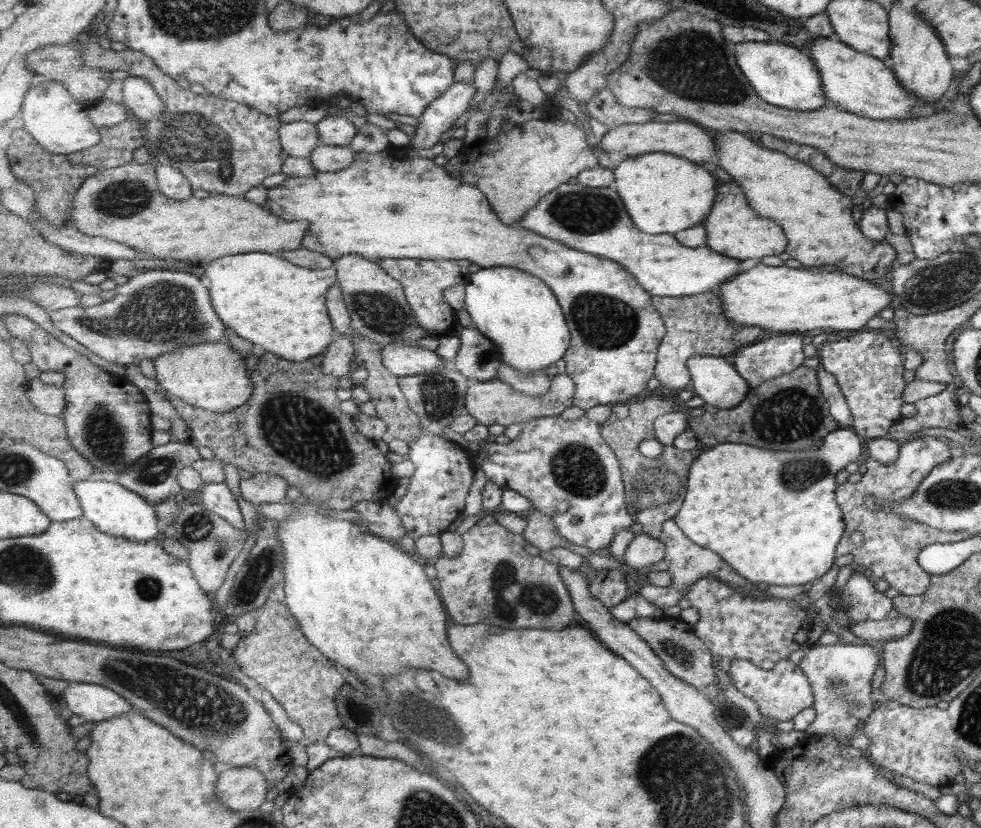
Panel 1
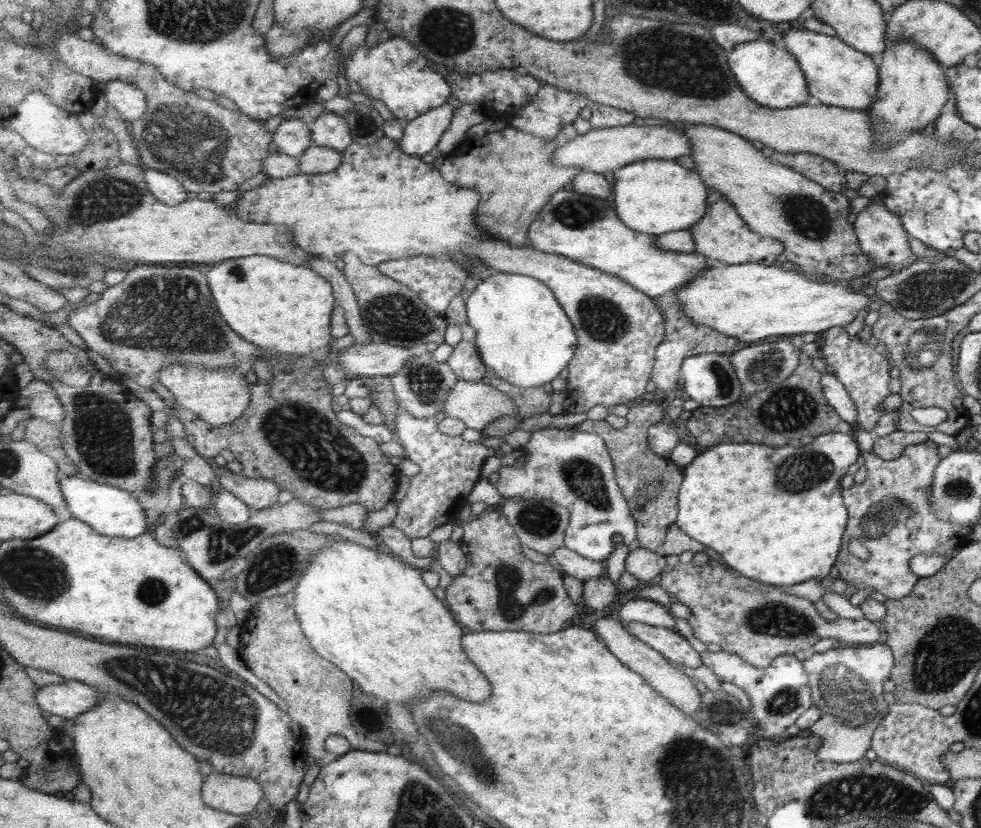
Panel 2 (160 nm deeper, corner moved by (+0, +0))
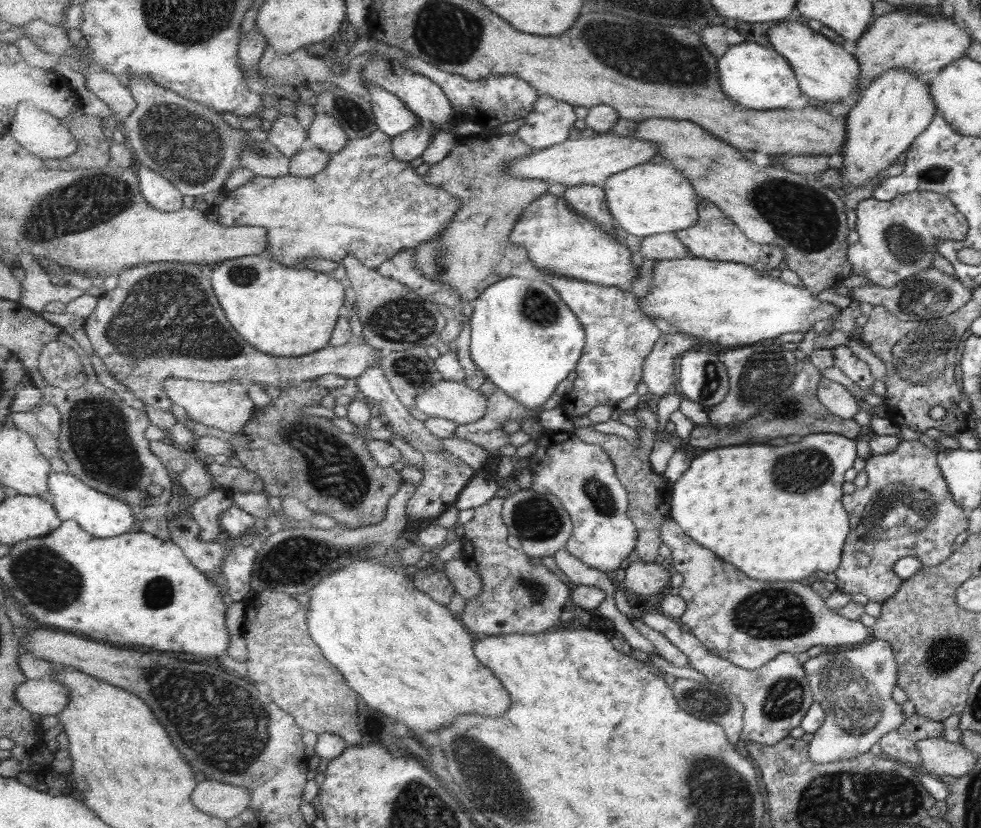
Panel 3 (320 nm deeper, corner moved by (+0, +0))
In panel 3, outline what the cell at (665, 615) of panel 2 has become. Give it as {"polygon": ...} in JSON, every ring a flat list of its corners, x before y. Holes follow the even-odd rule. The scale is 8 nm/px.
{"polygon":[[644,607,639,611,639,618,675,642,691,659,691,666,702,672,711,683,730,690,737,696,737,700,744,709,742,730,739,734,740,744,748,741,765,746,776,745,788,737,789,731,800,726,805,712,814,702,802,664,799,664,794,654,779,653,759,669,745,670,729,659,713,654,701,639,691,634,691,630,674,617,659,610]]}

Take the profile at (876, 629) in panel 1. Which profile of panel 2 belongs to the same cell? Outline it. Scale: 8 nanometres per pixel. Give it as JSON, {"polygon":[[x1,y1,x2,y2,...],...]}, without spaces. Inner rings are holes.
{"polygon":[[710,558,708,563,701,566,690,564,689,567,676,567,669,573,661,574,659,586,668,594,674,594,679,602,691,608,692,615,688,622,692,627,694,636,705,644,718,644,723,651,737,654,746,663,757,668,765,668,780,655,793,655,797,650,809,653,810,647,817,640,834,638,838,642,847,642,851,645,863,645,880,642,883,639,878,623,861,618,859,620,834,619,826,621,813,607,813,603,801,597,784,593,774,586,761,584,755,580,747,580,739,576,735,569,726,566,720,560]]}

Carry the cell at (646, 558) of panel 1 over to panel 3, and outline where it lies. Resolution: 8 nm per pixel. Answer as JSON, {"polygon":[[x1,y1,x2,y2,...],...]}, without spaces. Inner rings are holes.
{"polygon":[[638,559,625,569,625,579,621,585,640,596,653,597,653,594,666,594,670,588,671,573,661,566,661,562,645,562]]}

